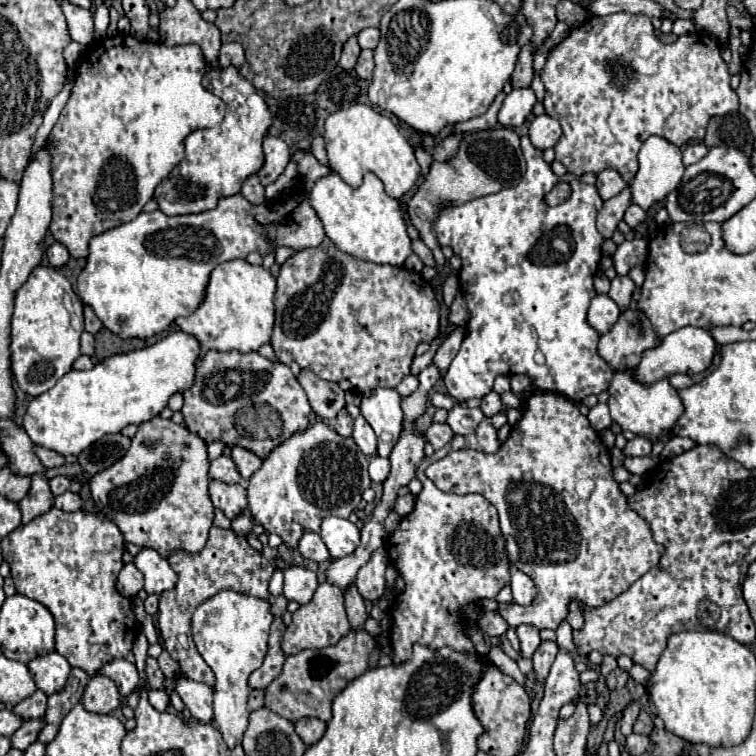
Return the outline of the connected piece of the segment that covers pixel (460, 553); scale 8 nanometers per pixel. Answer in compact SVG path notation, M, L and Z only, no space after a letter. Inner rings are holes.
M425 457L417 471L423 491L417 497L415 509L401 519L397 531L385 543L391 563L405 579L405 591L389 605L395 665L411 659L415 643L433 651L453 647L455 651L475 653L475 645L465 633L467 619L463 607L497 597L511 579L497 509L483 495L441 493L425 477L431 461L431 457Z

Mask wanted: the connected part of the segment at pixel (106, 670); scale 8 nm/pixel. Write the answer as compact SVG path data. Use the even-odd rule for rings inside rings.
M115 659L115 661L107 663L107 667L103 667L99 673L107 675L109 679L115 681L123 699L127 699L139 685L139 673L137 673L135 665L129 663L127 659Z

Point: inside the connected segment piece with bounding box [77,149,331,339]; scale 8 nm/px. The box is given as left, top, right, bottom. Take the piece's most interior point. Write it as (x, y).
(139, 277)

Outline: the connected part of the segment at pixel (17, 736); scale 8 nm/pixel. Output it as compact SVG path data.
M43 719L25 721L25 723L23 723L15 733L13 733L13 737L11 737L13 747L15 747L15 749L25 751L31 743L35 743L35 741L37 741L37 735L39 735L41 727L43 727Z

